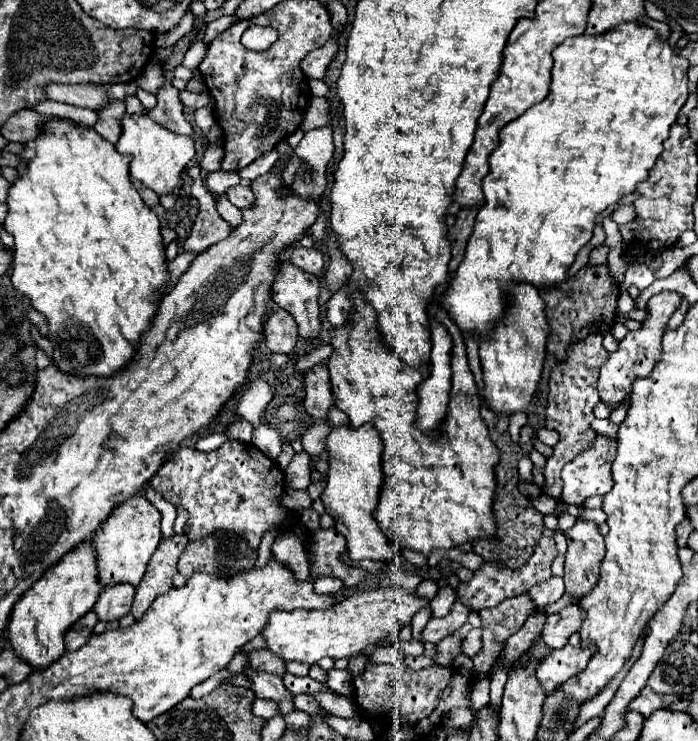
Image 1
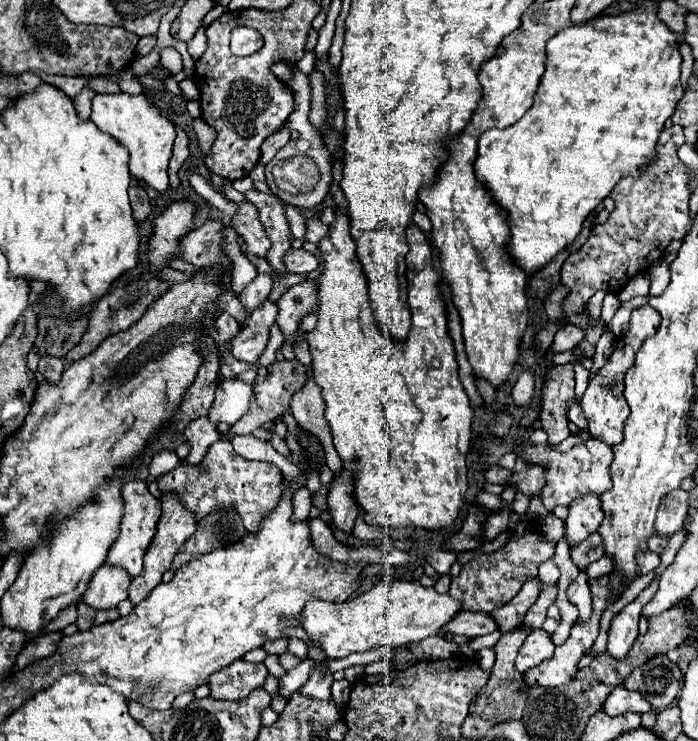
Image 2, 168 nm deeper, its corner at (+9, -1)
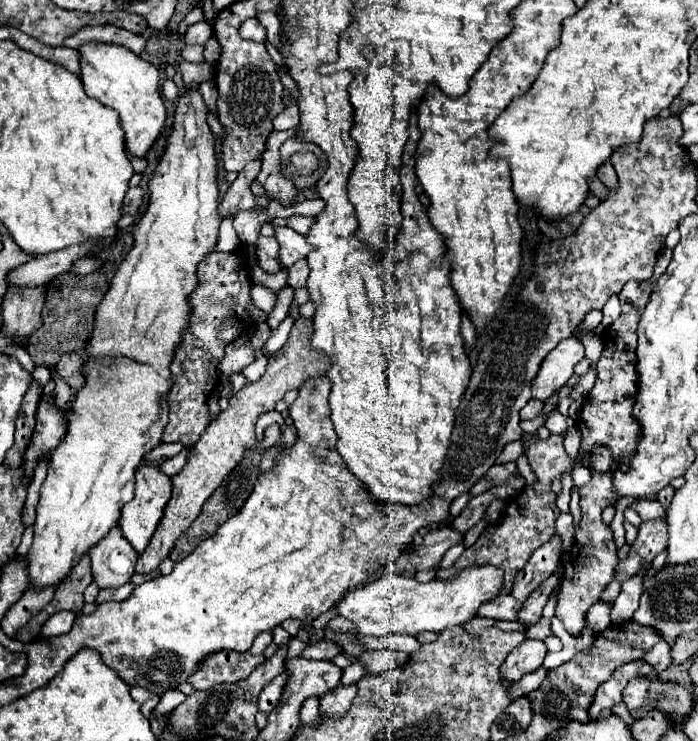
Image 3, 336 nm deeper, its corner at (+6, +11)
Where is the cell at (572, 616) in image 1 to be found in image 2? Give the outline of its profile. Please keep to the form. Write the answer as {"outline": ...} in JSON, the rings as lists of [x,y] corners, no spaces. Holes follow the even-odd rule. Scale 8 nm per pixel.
{"outline":[[[532,630],[530,636],[524,640],[520,652],[518,652],[518,660],[516,660],[516,668],[520,672],[538,666],[540,662],[548,660],[554,654],[554,642],[552,642],[552,634],[544,632],[544,630]]]}

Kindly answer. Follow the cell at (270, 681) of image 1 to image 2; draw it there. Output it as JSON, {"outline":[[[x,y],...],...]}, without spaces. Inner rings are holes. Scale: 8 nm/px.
{"outline":[[[234,660],[234,664],[218,670],[210,676],[212,698],[236,700],[236,694],[250,694],[256,688],[264,686],[268,670],[264,664],[250,664],[246,660]]]}

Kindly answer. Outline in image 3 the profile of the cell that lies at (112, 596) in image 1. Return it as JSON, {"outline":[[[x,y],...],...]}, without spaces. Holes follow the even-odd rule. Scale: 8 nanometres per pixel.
{"outline":[[[115,524],[107,536],[103,536],[91,550],[93,580],[99,588],[117,588],[131,580],[135,574],[137,552],[125,536],[121,536],[119,524]]]}

